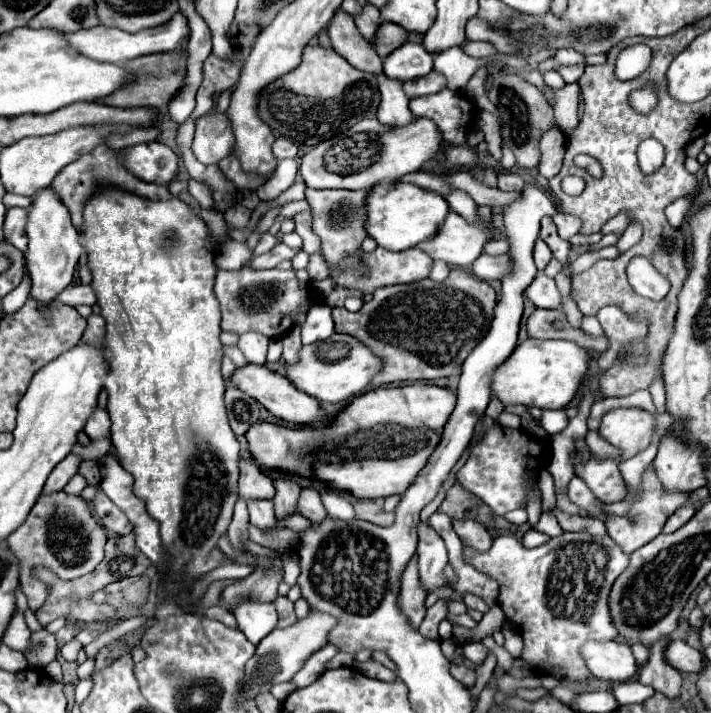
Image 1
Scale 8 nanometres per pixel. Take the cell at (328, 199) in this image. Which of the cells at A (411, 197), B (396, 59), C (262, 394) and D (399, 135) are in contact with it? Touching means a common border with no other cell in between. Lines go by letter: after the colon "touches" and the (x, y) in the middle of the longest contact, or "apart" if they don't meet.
A: touches (365, 214)
B: apart
C: apart
D: touches (336, 189)

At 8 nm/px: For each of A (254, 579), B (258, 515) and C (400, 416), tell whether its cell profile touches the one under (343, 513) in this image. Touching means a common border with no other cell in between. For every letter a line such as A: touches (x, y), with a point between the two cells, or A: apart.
A: apart
B: apart
C: touches (333, 489)

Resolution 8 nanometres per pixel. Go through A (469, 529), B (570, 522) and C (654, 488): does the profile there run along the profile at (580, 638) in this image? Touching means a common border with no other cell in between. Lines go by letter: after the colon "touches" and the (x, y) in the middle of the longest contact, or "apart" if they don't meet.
A: touches (478, 549)
B: touches (586, 533)
C: touches (617, 545)

